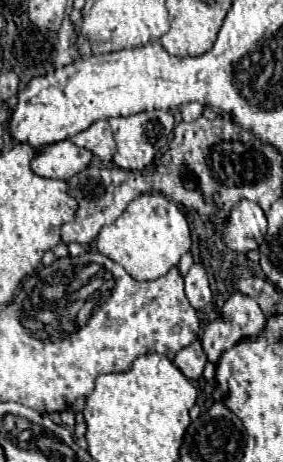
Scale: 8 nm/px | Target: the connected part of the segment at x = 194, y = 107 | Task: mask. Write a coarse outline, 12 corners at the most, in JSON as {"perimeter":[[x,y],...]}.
{"perimeter":[[199,102],[181,106],[185,122],[199,118],[203,106]]}

